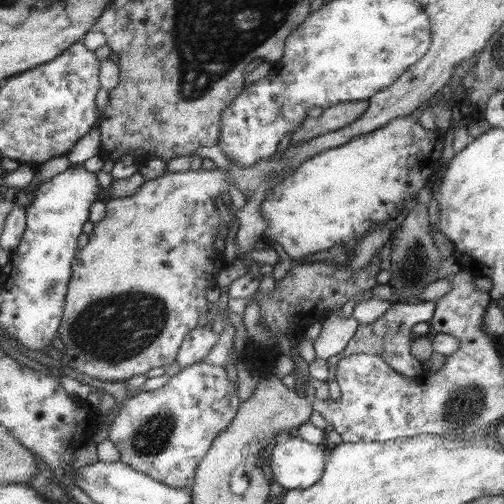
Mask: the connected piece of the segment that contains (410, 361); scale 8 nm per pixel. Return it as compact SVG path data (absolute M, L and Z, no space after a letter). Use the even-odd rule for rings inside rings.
M397 301L384 314L377 318L368 326L358 326L356 334L348 342L346 348L337 356L331 356L328 361L329 375L327 381L321 389L328 394L328 398L332 400L341 400L341 389L337 384L335 372L337 364L344 357L355 355L358 353L378 355L383 358L394 370L406 378L416 378L423 374L423 365L412 354L412 342L414 342L414 334L412 329L421 322L429 322L432 320L432 315L435 313L436 303L432 301Z

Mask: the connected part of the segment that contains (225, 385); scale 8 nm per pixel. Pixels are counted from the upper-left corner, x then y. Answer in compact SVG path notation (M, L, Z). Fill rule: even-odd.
M197 363L178 371L164 386L140 391L126 400L121 411L110 425L109 438L120 451L120 461L136 471L150 475L173 487L187 487L195 481L200 461L206 456L214 440L234 420L241 405L238 382L228 379L226 369L220 365Z

